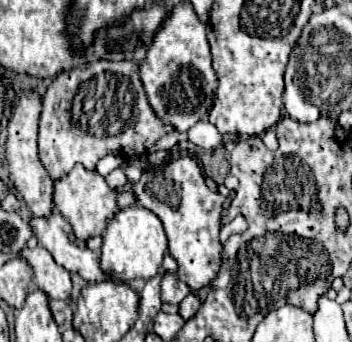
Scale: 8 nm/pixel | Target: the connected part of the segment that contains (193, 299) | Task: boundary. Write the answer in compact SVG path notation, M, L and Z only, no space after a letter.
M189 292L189 294L183 298L183 302L179 304L179 314L185 316L185 320L189 320L189 318L195 316L195 312L199 310L199 306L201 306L199 296L193 294L193 292Z

